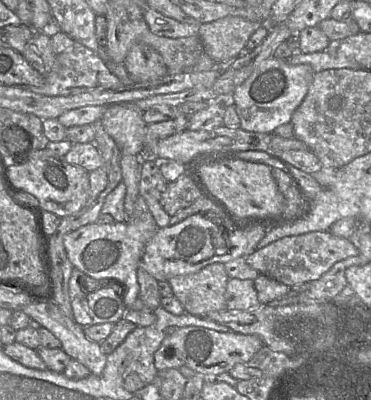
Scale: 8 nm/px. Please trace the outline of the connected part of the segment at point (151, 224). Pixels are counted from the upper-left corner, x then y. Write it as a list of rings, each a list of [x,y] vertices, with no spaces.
[[[139,195],[135,202],[134,212],[124,222],[91,223],[66,234],[64,237],[64,246],[74,268],[94,279],[116,279],[125,285],[126,291],[123,295],[123,301],[126,308],[123,318],[139,327],[150,326],[156,321],[153,311],[146,308],[134,311],[130,307],[139,297],[137,269],[140,266],[146,244],[158,229],[146,201]]]

